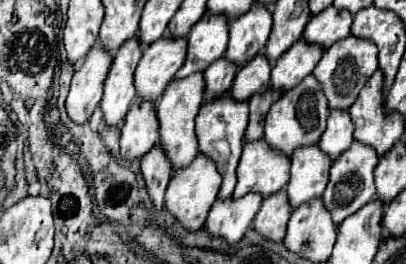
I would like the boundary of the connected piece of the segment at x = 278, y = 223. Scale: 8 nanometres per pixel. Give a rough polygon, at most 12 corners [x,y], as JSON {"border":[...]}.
{"border":[[281,193],[261,203],[253,229],[281,243],[291,217]]}

